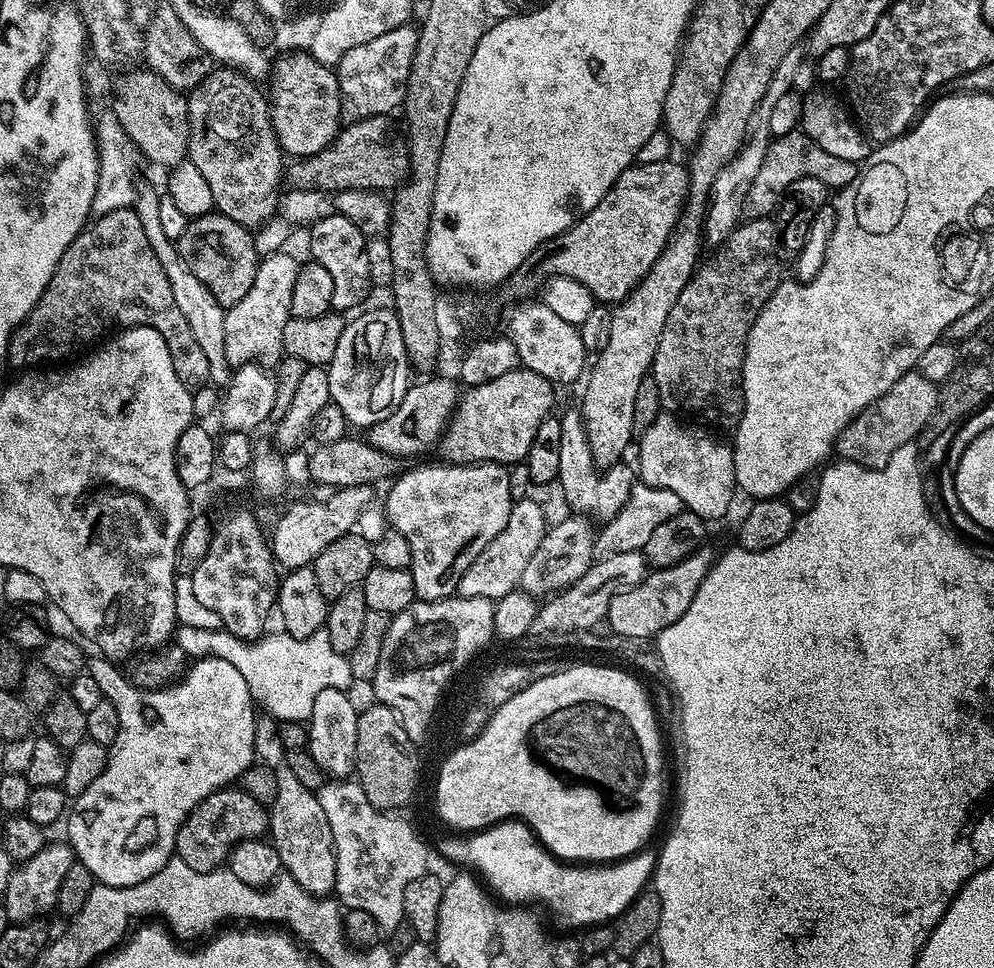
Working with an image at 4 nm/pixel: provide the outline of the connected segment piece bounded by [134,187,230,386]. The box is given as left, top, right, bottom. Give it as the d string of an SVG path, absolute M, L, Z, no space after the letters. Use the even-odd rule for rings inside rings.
M141 187L134 203L138 218L142 218L142 230L146 230L146 238L150 238L150 246L154 250L154 254L158 254L158 262L162 262L162 270L166 270L166 276L170 278L170 290L174 290L174 302L178 302L178 310L182 310L182 314L186 314L186 322L190 326L190 330L194 333L194 339L198 341L198 346L202 346L203 352L206 354L206 362L210 362L209 381L214 385L227 385L230 379L230 365L226 358L226 318L224 317L225 305L218 302L218 298L214 298L214 294L210 294L210 290L206 290L206 286L202 286L202 282L198 282L198 278L194 278L194 274L190 270L190 266L186 266L186 262L182 262L179 252L176 250L175 243L170 238L166 238L166 233L162 230L162 221L158 218L158 206L160 205L160 196L152 193L150 189Z

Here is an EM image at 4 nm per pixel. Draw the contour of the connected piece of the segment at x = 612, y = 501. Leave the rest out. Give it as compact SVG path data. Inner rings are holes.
M572 410L559 417L562 426L562 446L558 446L558 474L556 479L564 491L567 507L576 514L587 514L597 521L609 520L626 502L634 483L634 472L621 462L603 470L596 467L579 411Z

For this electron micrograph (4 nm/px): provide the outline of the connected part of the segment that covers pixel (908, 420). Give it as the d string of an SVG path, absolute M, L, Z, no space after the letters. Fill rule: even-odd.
M918 370L907 372L898 378L898 382L894 382L894 386L890 386L890 390L886 390L886 394L882 394L882 398L863 408L840 432L834 445L839 459L862 468L886 466L894 450L915 441L916 435L926 426L927 419L940 402L940 393L941 389L931 384Z

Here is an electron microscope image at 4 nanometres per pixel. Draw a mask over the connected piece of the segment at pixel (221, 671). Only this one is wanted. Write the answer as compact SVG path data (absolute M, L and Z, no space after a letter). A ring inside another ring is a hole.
M217 656L193 659L191 663L187 665L182 678L169 683L167 687L164 688L148 689L137 688L133 685L124 672L120 673L119 670L116 669L119 667L117 667L115 663L99 663L100 664L89 663L86 672L87 675L96 679L98 686L104 689L106 699L116 708L116 721L118 726L116 735L108 748L108 761L102 770L102 774L98 774L98 778L94 778L94 782L90 782L90 786L86 786L86 790L82 790L82 794L75 797L67 809L66 821L68 820L68 836L66 836L66 840L67 843L72 846L75 859L82 866L86 866L86 870L90 870L93 881L105 884L111 888L125 888L126 886L134 886L138 882L142 882L146 878L158 874L158 870L162 870L162 866L166 866L166 862L173 859L176 851L176 835L178 834L182 821L184 821L211 792L218 792L221 788L231 785L233 781L240 778L243 773L251 767L254 763L254 757L256 756L254 730L256 729L258 712L257 709L252 709L252 707L254 707L254 701L251 690L246 686L246 678L242 678L242 674L238 674L238 669L236 669L235 666L230 666L230 662L226 662Z

